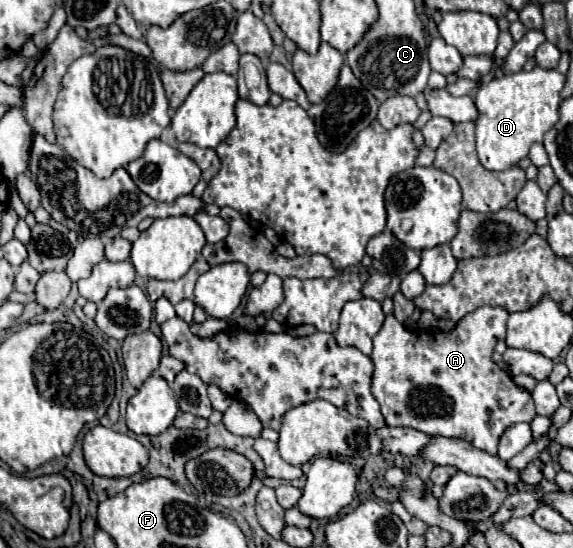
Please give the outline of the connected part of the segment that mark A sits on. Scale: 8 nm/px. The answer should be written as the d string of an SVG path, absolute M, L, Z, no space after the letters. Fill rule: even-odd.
M478 307L476 311L462 317L456 327L448 333L406 329L394 315L388 315L382 331L374 337L374 351L370 355L374 365L372 395L382 407L386 425L390 427L412 427L428 435L456 437L472 443L474 447L496 455L498 439L506 427L518 421L532 421L536 417L532 395L520 389L512 377L502 371L494 361L492 353L498 337L506 337L508 311L504 307Z

